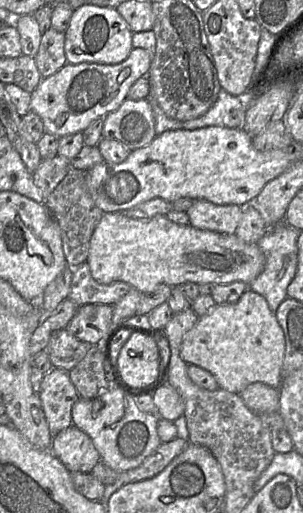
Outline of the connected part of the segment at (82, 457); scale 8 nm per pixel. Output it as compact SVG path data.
M74 425L52 437L51 452L69 472L91 473L100 462L91 438Z

